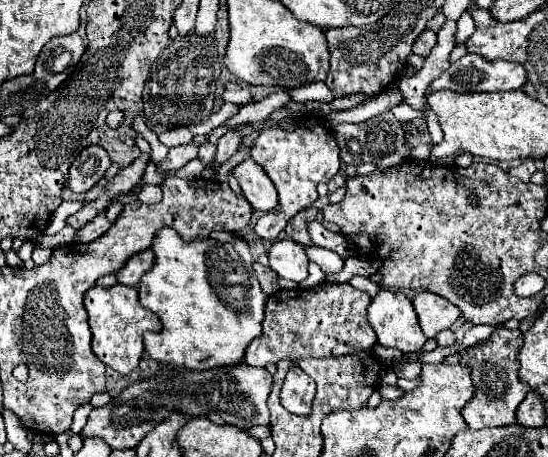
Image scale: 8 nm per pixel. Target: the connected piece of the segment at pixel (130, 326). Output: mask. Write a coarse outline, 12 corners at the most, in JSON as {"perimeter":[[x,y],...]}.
{"perimeter":[[135,286],[85,294],[93,352],[119,374],[137,368],[143,332],[161,330]]}

